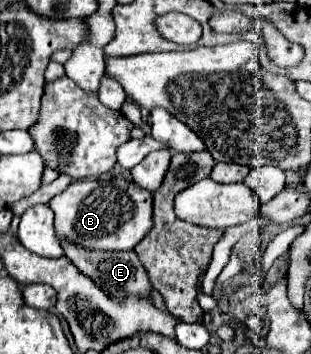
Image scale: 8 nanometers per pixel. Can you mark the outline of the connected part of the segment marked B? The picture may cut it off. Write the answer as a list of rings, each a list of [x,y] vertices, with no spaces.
[[[123,178],[75,180],[49,206],[55,212],[57,238],[83,250],[131,250],[151,230],[153,222],[153,194]]]

